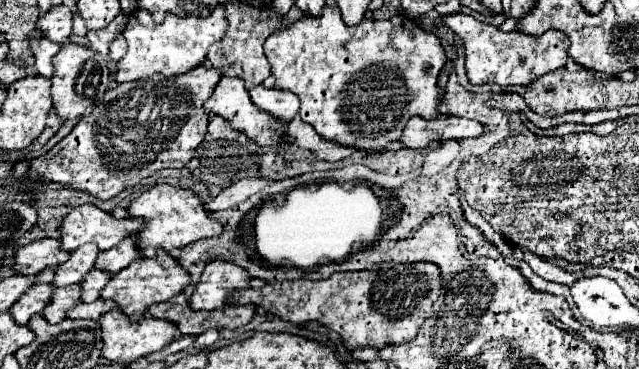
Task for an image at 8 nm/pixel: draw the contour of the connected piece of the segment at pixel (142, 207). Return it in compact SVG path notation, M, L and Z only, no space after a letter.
M154 185L152 189L144 191L142 195L138 195L130 207L128 207L128 217L142 217L144 225L136 235L136 243L138 249L148 249L148 247L160 247L164 251L172 251L172 249L182 249L188 243L194 243L198 239L206 239L206 237L214 237L220 233L220 229L224 229L218 221L210 219L210 213L204 211L200 199L190 191L190 189L178 189L172 185Z

